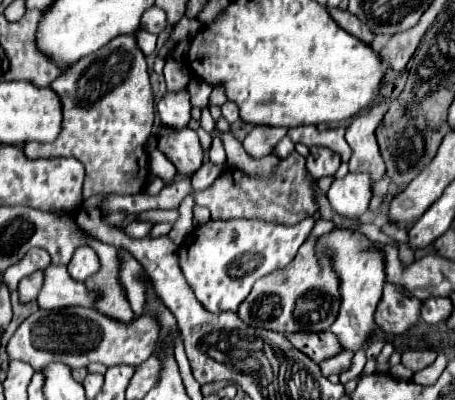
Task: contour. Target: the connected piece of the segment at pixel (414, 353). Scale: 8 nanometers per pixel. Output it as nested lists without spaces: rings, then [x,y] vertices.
[[[408,349],[402,353],[402,365],[412,371],[420,371],[420,369],[432,365],[436,355],[438,353],[430,351],[430,349]]]

